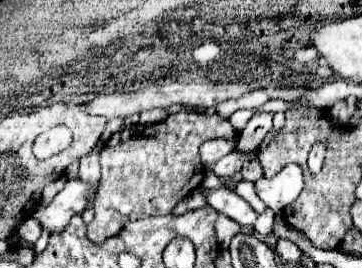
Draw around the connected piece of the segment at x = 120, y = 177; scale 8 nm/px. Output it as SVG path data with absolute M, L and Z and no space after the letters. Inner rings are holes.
M173 113L155 125L133 125L115 133L101 149L101 185L95 197L95 219L87 225L87 237L93 243L117 235L129 221L145 219L147 215L167 215L193 189L201 187L203 171L199 147L207 139L233 139L231 123L219 115Z

